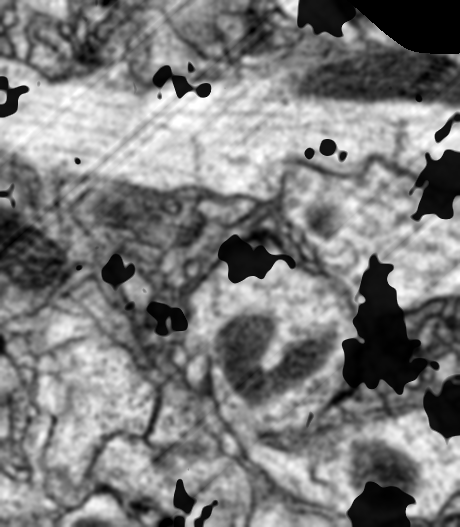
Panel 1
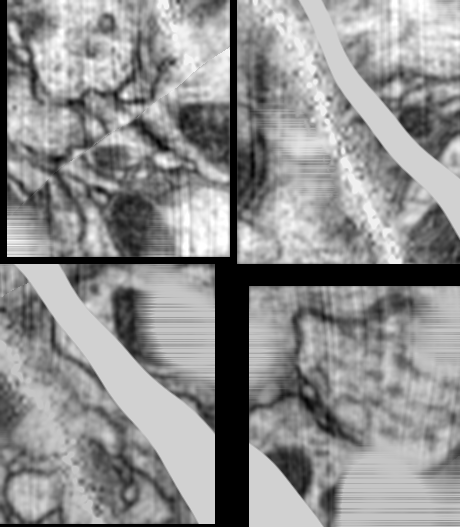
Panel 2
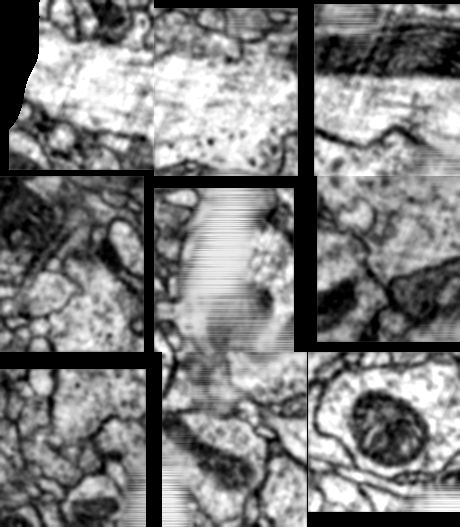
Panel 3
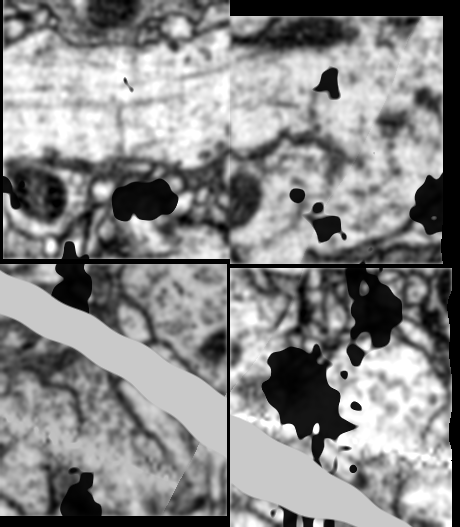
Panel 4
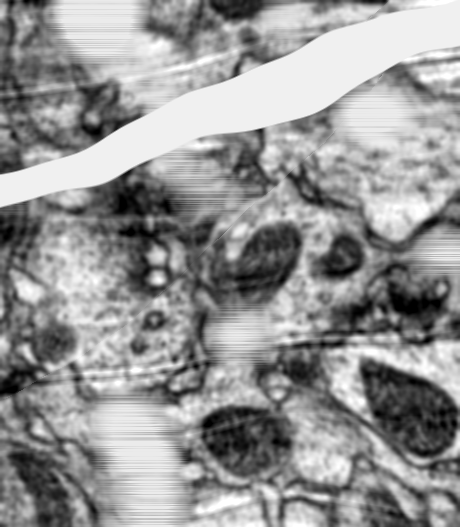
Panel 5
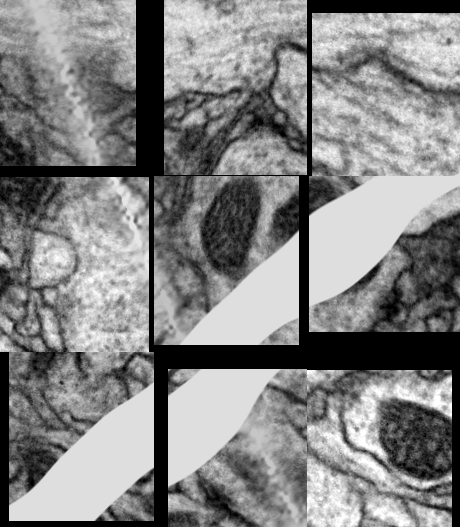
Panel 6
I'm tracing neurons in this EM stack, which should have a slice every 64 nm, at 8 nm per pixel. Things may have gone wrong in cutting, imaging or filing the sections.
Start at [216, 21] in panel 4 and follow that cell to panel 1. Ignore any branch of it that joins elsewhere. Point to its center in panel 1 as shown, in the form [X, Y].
[309, 46]

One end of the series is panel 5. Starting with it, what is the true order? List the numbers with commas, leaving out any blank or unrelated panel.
5, 2, 6, 3, 1, 4

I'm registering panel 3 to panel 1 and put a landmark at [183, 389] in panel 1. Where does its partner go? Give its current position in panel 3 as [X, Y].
[197, 355]

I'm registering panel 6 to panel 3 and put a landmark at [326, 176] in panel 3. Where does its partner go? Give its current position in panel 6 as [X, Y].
[301, 103]

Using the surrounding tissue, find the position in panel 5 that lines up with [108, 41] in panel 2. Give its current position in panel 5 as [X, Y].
[158, 336]

